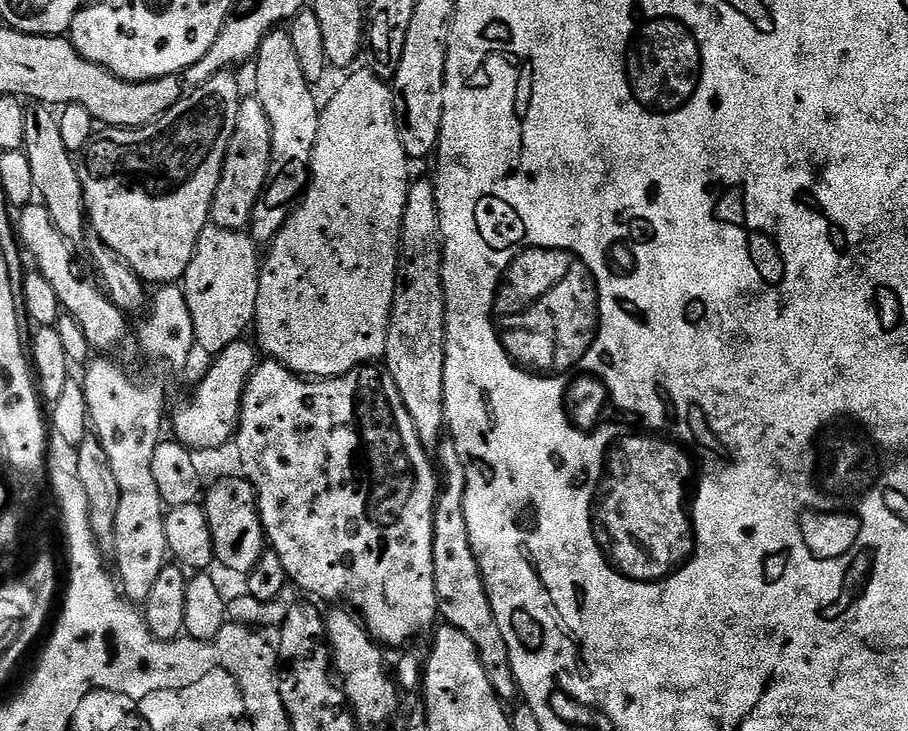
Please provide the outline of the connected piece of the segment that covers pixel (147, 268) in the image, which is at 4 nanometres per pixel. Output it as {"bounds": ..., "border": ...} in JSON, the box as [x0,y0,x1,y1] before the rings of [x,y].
{"bounds":[78,71,242,286],"border":[[[231,71],[214,74],[210,78],[210,82],[198,86],[198,90],[194,90],[189,96],[183,96],[165,116],[158,117],[153,124],[148,124],[144,128],[105,127],[103,130],[100,130],[104,132],[97,131],[94,138],[88,141],[88,146],[82,153],[82,159],[84,161],[81,159],[78,167],[80,169],[82,190],[84,191],[86,218],[90,223],[91,231],[97,232],[102,238],[102,242],[106,242],[106,246],[110,246],[110,250],[114,250],[114,254],[122,257],[139,274],[145,285],[172,286],[177,282],[183,281],[186,270],[194,258],[194,250],[196,249],[198,238],[202,234],[202,230],[207,228],[210,223],[212,199],[218,190],[218,182],[222,174],[226,150],[230,146],[230,138],[238,126],[238,114],[240,113],[242,93],[240,93],[239,82],[232,75],[233,73]]]}

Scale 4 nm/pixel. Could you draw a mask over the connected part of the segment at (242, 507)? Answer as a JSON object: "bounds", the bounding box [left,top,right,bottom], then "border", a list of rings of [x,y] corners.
{"bounds":[202,474,266,572],"border":[[[240,474],[228,476],[218,481],[209,492],[207,489],[202,503],[214,542],[215,563],[232,572],[252,572],[266,550],[260,506],[256,502],[256,491],[252,483]]]}

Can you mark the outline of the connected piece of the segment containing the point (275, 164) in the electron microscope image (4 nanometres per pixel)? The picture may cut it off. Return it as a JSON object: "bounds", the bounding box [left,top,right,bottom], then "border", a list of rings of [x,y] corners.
{"bounds":[250,27,321,242],"border":[[[283,27],[275,28],[262,42],[262,46],[256,51],[254,65],[256,64],[256,92],[255,99],[262,102],[266,110],[266,118],[270,118],[272,127],[272,161],[268,171],[268,185],[256,204],[250,225],[250,235],[257,242],[271,242],[284,228],[284,223],[292,215],[293,205],[303,197],[312,171],[312,151],[314,142],[318,138],[318,126],[320,125],[321,105],[316,105],[316,96],[313,85],[308,83],[306,74],[302,74],[302,65],[298,62],[298,54],[294,51],[291,31]]]}

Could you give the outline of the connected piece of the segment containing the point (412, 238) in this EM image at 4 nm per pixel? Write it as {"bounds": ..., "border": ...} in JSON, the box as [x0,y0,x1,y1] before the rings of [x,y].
{"bounds":[382,179,446,454],"border":[[[413,179],[408,186],[406,210],[402,218],[400,231],[400,267],[398,283],[390,326],[386,334],[386,350],[382,357],[383,367],[394,378],[394,386],[398,386],[398,394],[402,394],[402,402],[406,406],[406,414],[410,414],[410,422],[414,422],[414,430],[418,430],[418,438],[425,450],[432,454],[439,449],[446,436],[444,418],[444,339],[446,338],[446,310],[444,309],[444,287],[442,286],[442,258],[444,257],[444,241],[440,239],[440,211],[436,186],[431,179]]]}

